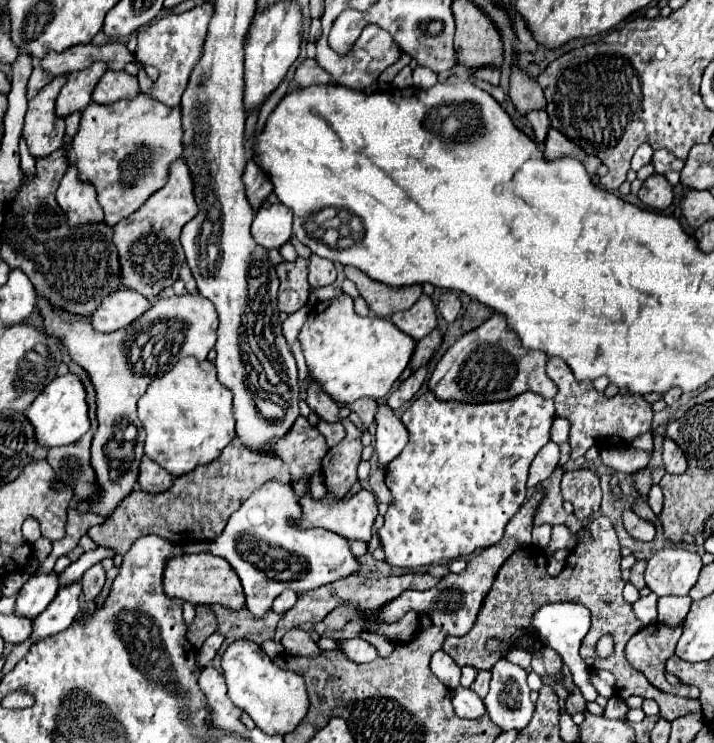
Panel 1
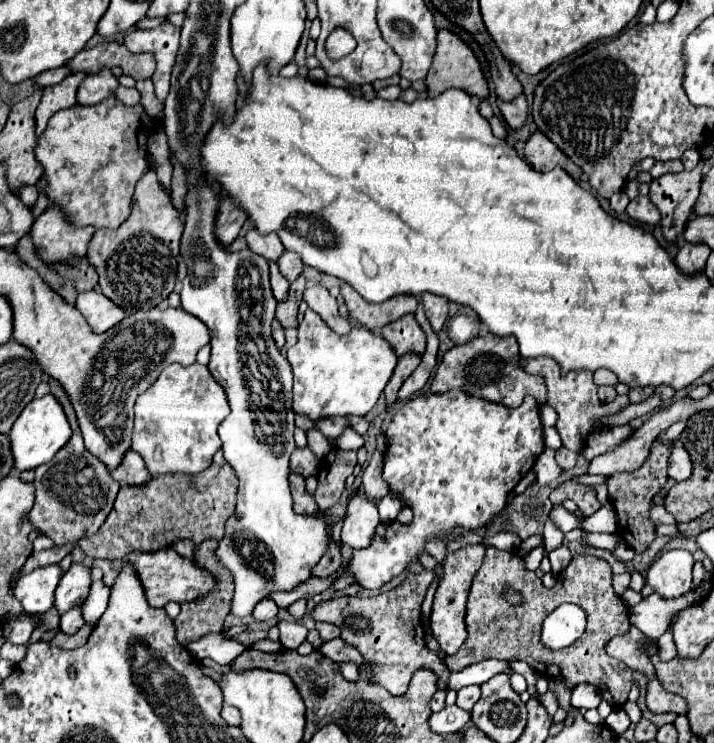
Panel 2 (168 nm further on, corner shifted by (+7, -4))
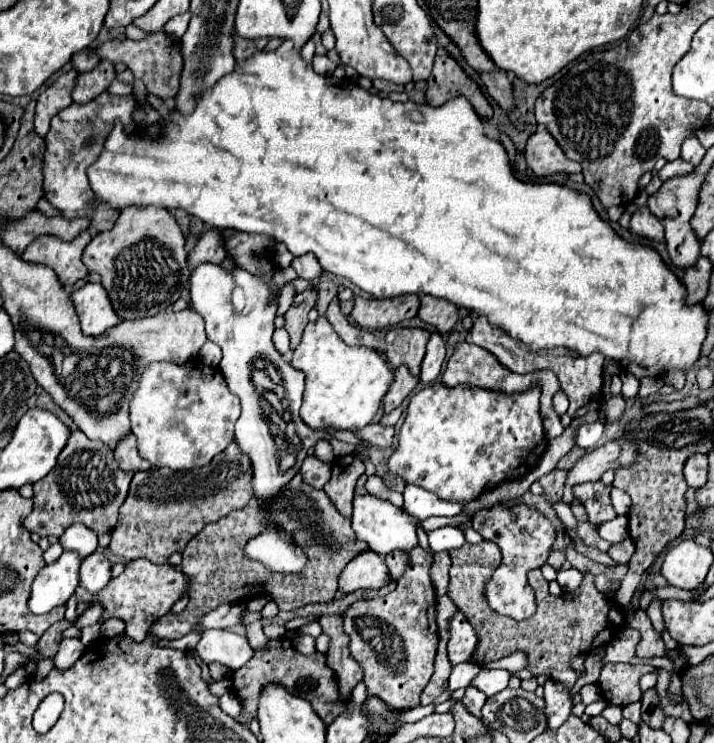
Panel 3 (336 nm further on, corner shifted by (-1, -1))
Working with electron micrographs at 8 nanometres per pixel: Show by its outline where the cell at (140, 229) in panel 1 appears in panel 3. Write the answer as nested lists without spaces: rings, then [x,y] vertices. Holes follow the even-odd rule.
[[[126,207],[110,231],[92,237],[82,261],[90,273],[102,277],[102,287],[122,321],[152,317],[170,309],[188,285],[190,269],[184,243],[184,233],[168,209]]]

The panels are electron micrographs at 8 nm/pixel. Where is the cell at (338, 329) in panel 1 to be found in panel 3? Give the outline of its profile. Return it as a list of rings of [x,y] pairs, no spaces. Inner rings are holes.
[[[320,317],[316,323],[308,323],[300,345],[294,349],[290,365],[306,375],[300,419],[314,431],[358,431],[366,427],[380,409],[382,397],[394,379],[388,363],[382,359],[382,353],[370,347],[346,345],[326,317]]]

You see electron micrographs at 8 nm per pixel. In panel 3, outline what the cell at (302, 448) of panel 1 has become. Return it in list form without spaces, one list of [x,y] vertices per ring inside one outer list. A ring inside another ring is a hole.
[[[312,455],[312,457],[304,459],[300,473],[308,485],[312,485],[314,489],[324,489],[326,481],[330,479],[330,465]]]

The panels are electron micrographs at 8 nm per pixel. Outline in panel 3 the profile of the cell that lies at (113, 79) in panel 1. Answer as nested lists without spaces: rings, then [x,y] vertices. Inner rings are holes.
[[[100,61],[92,71],[78,73],[78,81],[74,81],[74,93],[72,99],[76,103],[88,103],[100,93],[108,89],[108,85],[114,81],[116,71],[110,61]]]

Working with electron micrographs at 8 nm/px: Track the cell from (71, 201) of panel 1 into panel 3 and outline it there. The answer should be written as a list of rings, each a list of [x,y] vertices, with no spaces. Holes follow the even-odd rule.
[[[82,231],[74,241],[60,241],[58,237],[44,235],[38,237],[28,249],[22,253],[26,263],[42,263],[56,271],[58,281],[70,289],[76,281],[88,275],[88,269],[82,263],[82,251],[90,243],[90,233]]]

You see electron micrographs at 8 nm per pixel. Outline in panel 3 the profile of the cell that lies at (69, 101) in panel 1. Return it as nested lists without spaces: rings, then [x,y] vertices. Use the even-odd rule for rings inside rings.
[[[68,71],[62,73],[44,93],[40,93],[36,101],[36,117],[34,117],[34,131],[44,137],[48,133],[48,123],[50,119],[72,105],[72,87],[78,71]]]

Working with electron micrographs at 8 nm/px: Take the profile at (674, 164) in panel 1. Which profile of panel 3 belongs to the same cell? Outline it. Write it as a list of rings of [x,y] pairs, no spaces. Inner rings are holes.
[[[676,159],[676,161],[666,163],[666,165],[664,165],[664,167],[658,171],[658,175],[660,175],[660,179],[662,179],[662,181],[668,181],[668,179],[672,179],[672,177],[690,175],[692,171],[694,171],[694,167],[692,167],[690,163],[682,161],[682,159]]]

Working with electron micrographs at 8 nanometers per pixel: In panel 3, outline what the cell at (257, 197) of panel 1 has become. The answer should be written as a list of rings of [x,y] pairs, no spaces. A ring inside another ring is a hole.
[[[208,229],[206,233],[200,235],[196,247],[188,255],[188,263],[192,269],[196,269],[202,263],[222,263],[226,259],[226,249],[222,245],[218,229]]]

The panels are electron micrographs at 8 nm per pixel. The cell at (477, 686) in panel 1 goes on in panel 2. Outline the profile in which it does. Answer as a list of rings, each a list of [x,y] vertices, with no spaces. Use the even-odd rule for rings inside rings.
[[[466,686],[466,688],[460,688],[458,690],[458,700],[456,700],[456,704],[460,706],[460,708],[464,708],[464,710],[472,710],[472,706],[478,702],[478,698],[480,698],[480,686]]]

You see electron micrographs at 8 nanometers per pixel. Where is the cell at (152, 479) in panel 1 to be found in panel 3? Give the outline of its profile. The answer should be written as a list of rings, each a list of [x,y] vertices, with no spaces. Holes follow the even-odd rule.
[[[128,433],[122,441],[118,441],[118,447],[114,447],[114,459],[122,471],[146,471],[146,469],[150,469],[150,463],[138,455],[136,437],[132,433]]]

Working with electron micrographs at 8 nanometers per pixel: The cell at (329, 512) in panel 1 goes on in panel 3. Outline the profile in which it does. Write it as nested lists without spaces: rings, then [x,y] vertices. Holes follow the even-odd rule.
[[[362,495],[362,497],[354,497],[354,513],[352,513],[352,529],[356,531],[356,535],[366,541],[370,545],[370,549],[374,553],[386,555],[392,553],[396,549],[400,551],[410,551],[412,547],[418,545],[416,539],[416,525],[418,521],[414,517],[410,517],[404,509],[394,507],[390,501],[378,499],[374,495]]]

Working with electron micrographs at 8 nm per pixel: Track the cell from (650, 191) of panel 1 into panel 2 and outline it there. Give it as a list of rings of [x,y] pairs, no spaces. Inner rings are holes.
[[[636,196],[634,200],[630,200],[626,212],[630,214],[632,220],[636,220],[640,224],[658,224],[660,222],[660,212],[654,208],[654,204],[650,204],[648,196]]]

